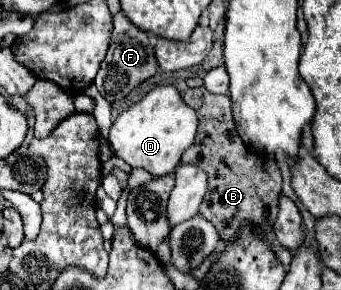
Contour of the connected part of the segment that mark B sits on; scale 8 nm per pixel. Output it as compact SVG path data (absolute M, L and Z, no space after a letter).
M205 87L187 89L183 99L197 111L199 129L195 143L183 153L181 163L195 163L209 175L209 189L199 207L199 213L211 221L227 243L235 239L237 225L243 219L253 221L263 235L271 235L277 219L277 199L281 195L281 171L267 171L265 159L249 155L247 145L237 133L237 125L231 115L231 99L227 95L213 95Z

